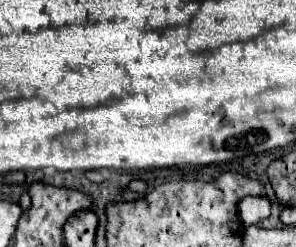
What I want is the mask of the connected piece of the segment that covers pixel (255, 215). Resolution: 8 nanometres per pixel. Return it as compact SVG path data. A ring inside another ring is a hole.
M246 196L238 202L238 218L244 226L258 224L270 216L270 200L266 196Z

